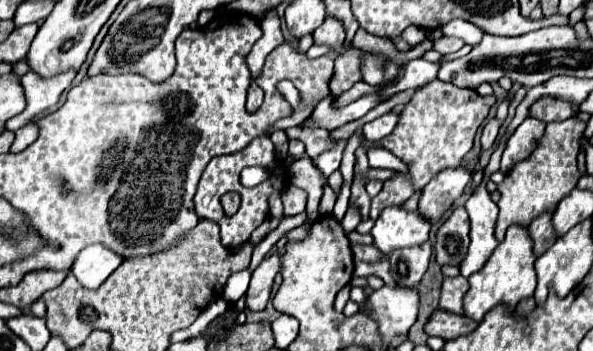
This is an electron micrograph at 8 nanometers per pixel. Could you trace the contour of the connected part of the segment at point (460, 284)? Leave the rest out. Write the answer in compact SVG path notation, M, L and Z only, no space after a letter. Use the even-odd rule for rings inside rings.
M458 275L454 279L446 277L444 283L442 283L442 295L440 295L440 309L444 311L450 311L450 313L456 313L456 315L464 315L464 309L462 309L462 299L468 291L468 281Z

